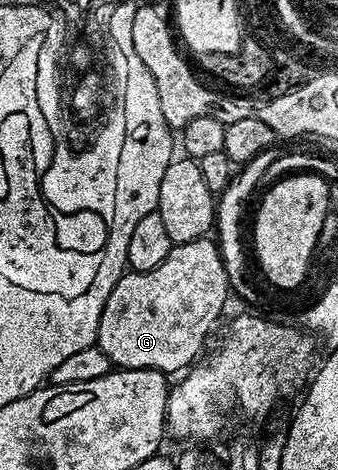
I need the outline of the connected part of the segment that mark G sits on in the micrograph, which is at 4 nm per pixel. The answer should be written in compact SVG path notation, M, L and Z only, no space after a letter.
M208 237L177 243L158 269L129 270L112 287L102 309L96 343L120 369L183 372L197 362L212 326L228 303L228 295L219 246Z

